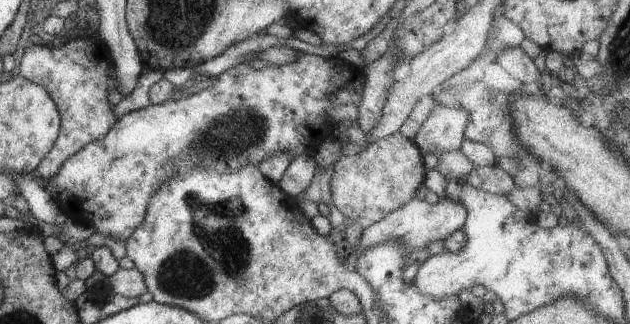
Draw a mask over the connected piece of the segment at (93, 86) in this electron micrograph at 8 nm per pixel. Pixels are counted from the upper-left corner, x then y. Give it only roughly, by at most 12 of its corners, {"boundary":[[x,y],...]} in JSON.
{"boundary":[[97,40],[24,48],[16,71],[49,93],[57,138],[32,176],[116,123],[115,67]]}

